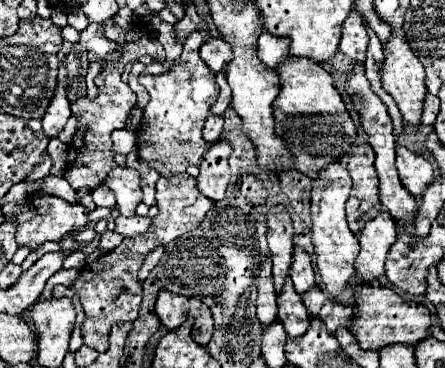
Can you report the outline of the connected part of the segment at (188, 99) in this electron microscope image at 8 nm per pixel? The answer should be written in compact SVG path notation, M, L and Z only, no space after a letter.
M206 30L192 32L180 56L180 64L172 66L164 74L140 74L140 84L148 90L150 102L144 110L142 124L136 132L138 136L138 154L150 168L160 172L160 176L180 174L190 164L198 164L206 152L206 142L202 138L204 120L210 114L210 106L218 98L218 86L214 82L214 74L202 62L198 50L208 40Z

